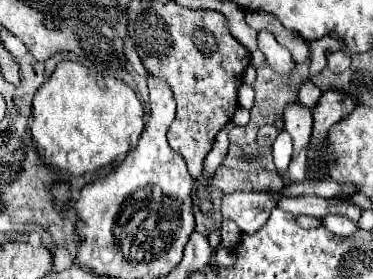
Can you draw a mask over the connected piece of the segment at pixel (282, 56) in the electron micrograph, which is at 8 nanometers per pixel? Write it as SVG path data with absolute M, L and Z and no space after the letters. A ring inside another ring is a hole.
M260 31L260 43L258 43L258 49L264 53L266 57L266 63L274 67L274 71L284 71L288 73L296 63L292 61L290 57L290 51L284 49L272 33L268 31Z

